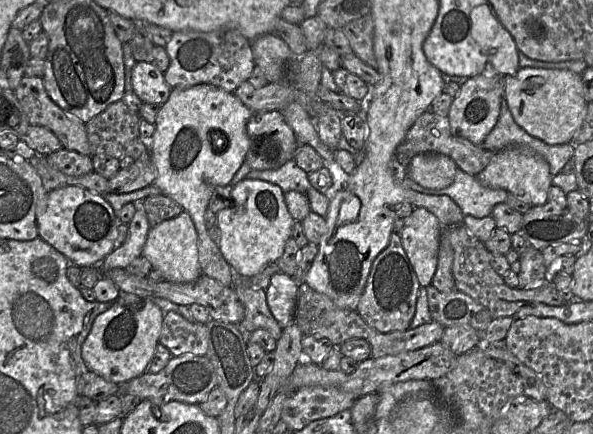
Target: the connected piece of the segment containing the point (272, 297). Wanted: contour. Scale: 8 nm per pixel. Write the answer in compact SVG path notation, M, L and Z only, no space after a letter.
M279 272L271 277L265 290L269 310L283 329L295 320L298 286L293 277Z

